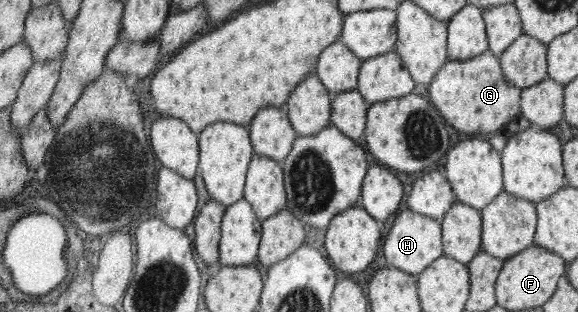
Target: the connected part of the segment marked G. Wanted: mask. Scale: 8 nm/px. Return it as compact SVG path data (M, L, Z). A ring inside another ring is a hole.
M492 51L469 60L450 60L428 84L428 93L442 117L464 133L492 133L520 115L520 88L506 79L500 58Z

